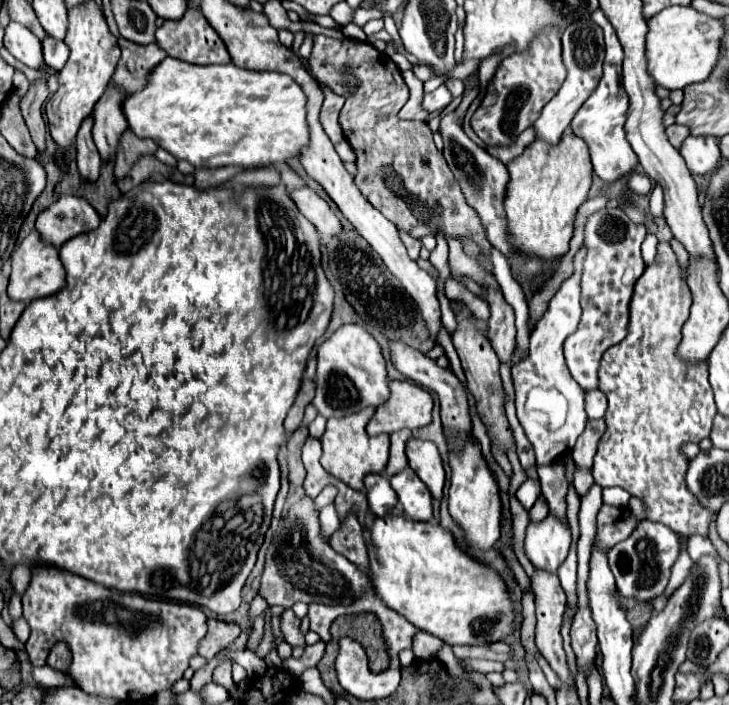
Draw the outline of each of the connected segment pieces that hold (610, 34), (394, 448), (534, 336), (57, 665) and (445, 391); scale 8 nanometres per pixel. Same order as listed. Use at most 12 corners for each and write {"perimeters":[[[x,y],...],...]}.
{"perimeters":[[[601,10],[603,78],[571,128],[595,174],[615,182],[637,168],[627,142],[623,48]],[[411,430],[391,434],[387,476],[395,476],[407,466],[405,442]],[[587,249],[573,258],[511,368],[517,418],[538,466],[573,448],[585,392],[563,342],[581,316]],[[65,644],[51,650],[47,664],[65,672],[71,652]],[[399,340],[389,342],[393,366],[435,390],[443,428],[471,430],[459,378]]]}

